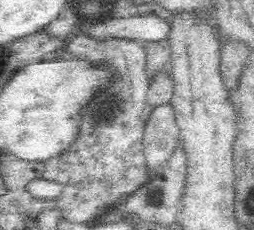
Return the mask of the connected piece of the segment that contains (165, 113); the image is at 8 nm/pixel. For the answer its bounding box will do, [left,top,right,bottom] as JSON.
[142,104,179,173]

